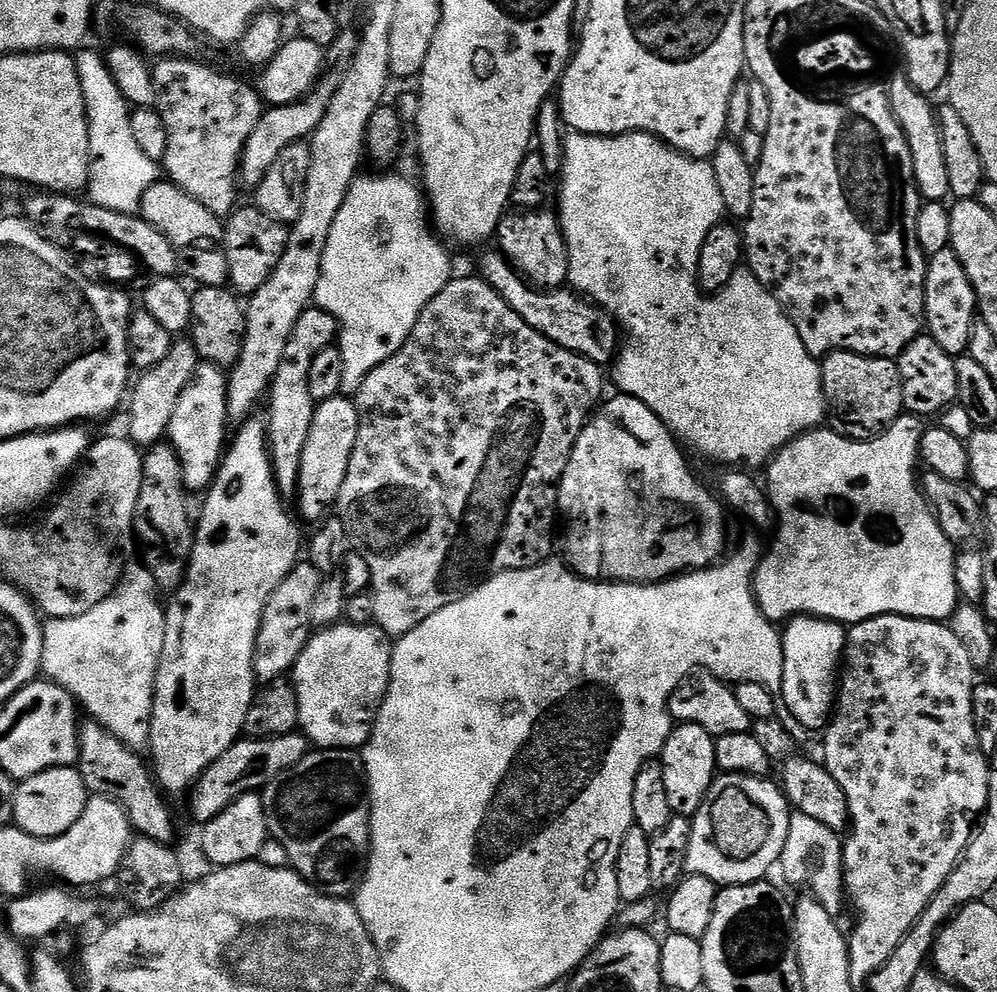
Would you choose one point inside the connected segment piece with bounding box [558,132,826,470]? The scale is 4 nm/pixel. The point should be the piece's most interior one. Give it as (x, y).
(727, 372)

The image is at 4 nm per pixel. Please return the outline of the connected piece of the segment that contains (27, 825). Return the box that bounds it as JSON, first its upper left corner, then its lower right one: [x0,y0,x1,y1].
[12,767,90,837]

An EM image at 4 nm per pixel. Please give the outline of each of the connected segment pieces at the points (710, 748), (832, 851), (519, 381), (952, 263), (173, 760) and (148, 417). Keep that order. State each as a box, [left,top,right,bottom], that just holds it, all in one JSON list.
[[658,723,718,816],[778,811,846,917],[335,274,606,638],[926,247,978,358],[150,419,301,793],[126,338,202,450]]

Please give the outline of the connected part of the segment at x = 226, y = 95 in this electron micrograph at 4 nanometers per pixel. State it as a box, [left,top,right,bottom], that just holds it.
[152,58,265,218]

